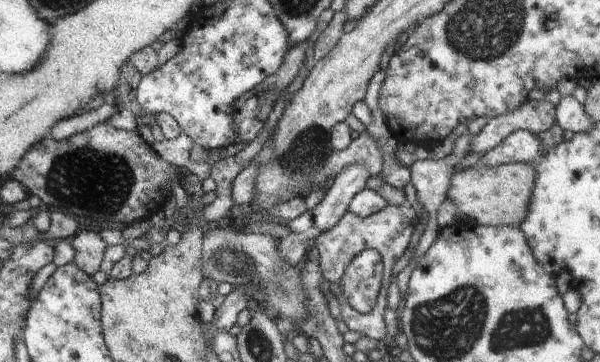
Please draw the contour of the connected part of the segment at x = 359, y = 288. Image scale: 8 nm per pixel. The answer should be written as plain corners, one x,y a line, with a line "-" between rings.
365,249
346,268
342,293
352,307
362,313
373,311
386,281
384,258
375,249

